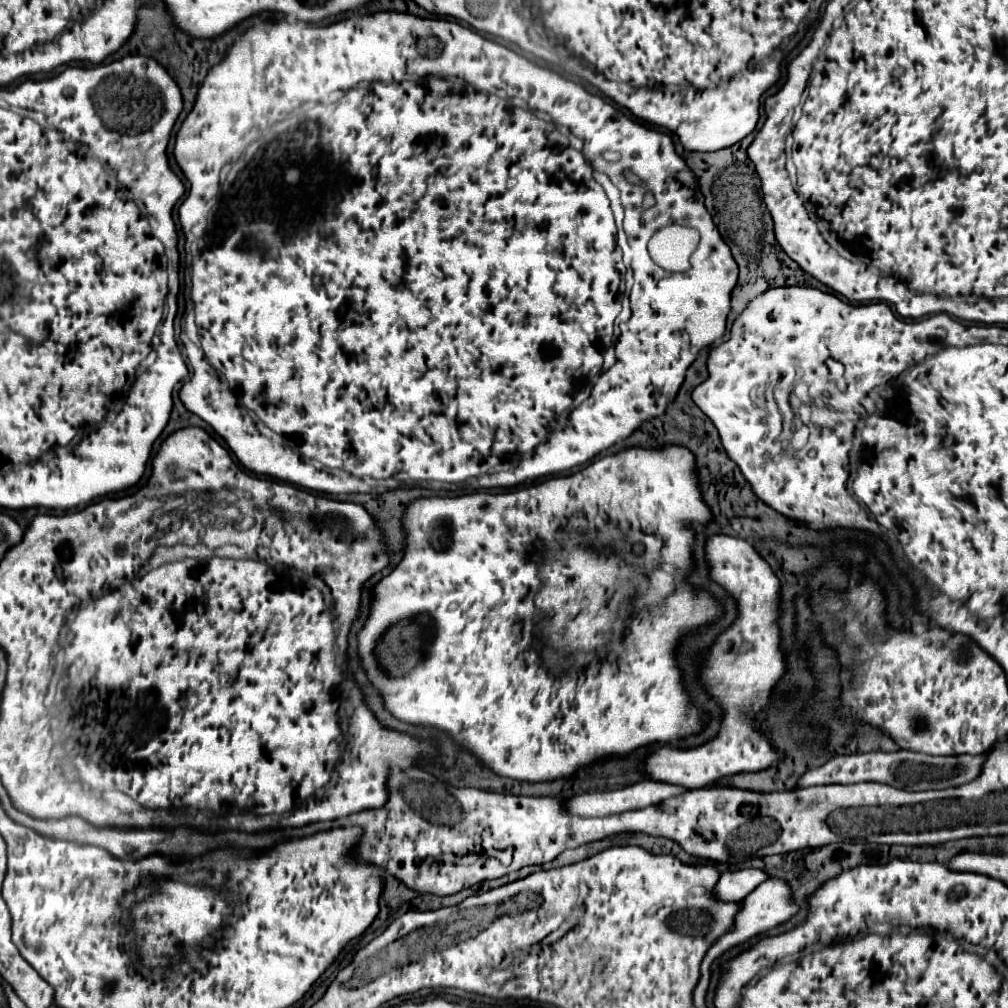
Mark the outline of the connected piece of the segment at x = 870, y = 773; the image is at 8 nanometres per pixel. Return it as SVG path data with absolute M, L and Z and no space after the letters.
M894 751L894 753L864 753L864 755L838 755L826 761L824 765L806 771L798 785L810 787L810 785L850 785L850 783L862 783L862 781L876 781L886 783L896 789L906 791L926 791L926 789L946 789L946 787L958 787L968 781L974 781L980 775L982 763L986 759L984 755L956 755L956 757L932 757L924 753L912 753L912 751Z

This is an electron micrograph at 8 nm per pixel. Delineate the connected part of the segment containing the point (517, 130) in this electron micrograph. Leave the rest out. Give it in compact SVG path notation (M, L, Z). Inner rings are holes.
M378 11L378 13L366 13L366 15L364 15L364 17L352 17L352 19L346 19L346 21L338 21L338 23L334 23L334 25L328 25L328 26L325 26L325 27L316 27L316 26L315 26L315 25L313 25L313 24L310 24L310 23L302 23L302 21L290 21L290 19L287 19L287 17L285 17L285 16L284 16L284 17L280 17L280 16L279 16L279 15L277 15L277 14L275 14L275 13L273 13L273 12L263 12L263 13L261 13L261 19L260 19L260 21L258 21L258 22L255 22L255 24L254 24L254 25L252 25L252 27L250 27L250 29L248 29L248 31L244 31L244 33L242 33L242 35L240 35L240 37L238 37L238 39L236 39L236 41L234 41L234 43L232 43L232 45L230 45L230 47L228 47L228 51L226 51L226 57L224 57L224 59L222 59L222 61L220 61L220 63L218 63L218 65L214 65L214 67L212 67L212 69L210 69L210 71L208 71L208 77L206 77L206 79L204 79L204 81L202 81L202 85L200 85L200 91L198 91L198 95L196 95L196 103L194 103L194 107L192 107L192 111L190 111L190 113L188 113L188 115L186 115L186 119L184 119L184 121L182 121L182 127L180 127L180 129L178 129L178 133L176 133L176 145L174 145L174 157L176 157L176 163L178 163L178 167L180 167L180 169L182 169L182 173L184 173L184 177L186 177L186 179L188 179L188 181L190 181L190 193L188 193L188 197L186 197L186 199L184 199L184 201L182 201L182 205L180 205L180 207L178 207L178 217L180 217L180 225L182 225L182 231L184 231L184 237L185 237L185 238L186 238L186 243L185 243L185 251L196 251L196 253L194 253L194 257L192 257L192 293L190 293L190 297L192 297L192 301L194 301L194 312L193 312L193 310L191 310L191 311L190 311L190 312L189 312L189 313L188 313L188 314L187 314L187 315L186 315L186 318L185 318L185 320L184 320L184 321L185 321L185 322L184 322L184 324L183 324L183 328L182 328L182 333L181 333L181 335L180 335L180 341L182 341L182 345L184 345L184 349L186 349L186 357L188 357L188 361L190 361L190 365L192 365L192 377L190 377L190 379L188 379L188 381L186 381L186 383L184 383L184 385L182 385L182 389L180 389L180 393L178 393L178 395L180 395L180 401L182 401L182 403L184 403L184 407L186 407L186 409L188 409L188 411L190 411L190 413L194 413L194 415L198 415L198 417L200 417L200 419L202 419L202 421L206 421L206 423L208 423L208 425L210 425L210 427L212 427L212 429L214 429L214 431L216 431L216 433L218 433L218 435L220 435L220 437L222 437L222 439L224 439L224 441L226 441L226 445L228 445L228 447L230 447L230 449L232 449L232 453L234 453L234 455L236 455L236 457L238 457L238 461L240 461L240 463L242 463L242 465L244 465L244 467L246 467L246 469L250 469L250 471L254 471L254 473L258 473L258 475L268 475L268 477L276 477L276 479L282 479L282 481L288 481L288 483L292 483L292 485L298 485L298 487L306 487L306 489L312 489L312 491L318 491L318 493L372 493L372 494L377 494L377 495L379 495L379 494L382 494L382 493L386 493L386 492L387 492L387 491L394 491L394 489L400 489L400 487L410 487L410 488L415 488L415 487L420 487L420 488L423 488L423 489L431 489L431 490L435 490L435 491L439 491L439 490L441 490L441 489L448 489L448 488L450 488L450 486L453 486L453 483L454 483L454 485L458 485L458 483L462 483L462 481L464 481L464 479L468 479L468 477L472 477L472 479L476 479L476 481L480 481L480 487L486 487L486 489L490 489L490 487L516 487L516 485L522 485L522 483L526 483L526 481L532 481L532 479L538 479L538 477L544 477L544 475L550 475L550 473L558 473L558 471L568 471L568 469L572 469L572 467L576 467L576 465L582 465L582 463L586 463L586 461L588 461L588 459L592 459L592 457L594 457L594 455L598 455L598 453L602 453L602 451L604 451L604 449L608 449L608 447L611 447L611 446L613 446L613 445L615 445L615 444L616 444L616 443L618 443L618 441L622 441L622 439L626 439L626 437L630 437L630 435L632 435L632 433L634 433L634 431L636 431L636 429L638 429L638 427L640 427L640 425L642 425L642 423L644 423L644 421L650 421L650 419L654 419L654 417L660 417L660 415L664 415L664 411L666 411L666 407L668 407L668 403L670 403L670 401L674 401L674 397L676 397L676 393L678 393L678 389L680 389L680 385L682 385L682 383L684 383L684 377L686 377L686 369L688 369L688 367L690 367L690 365L692 365L692 363L694 363L694 361L696 361L696 357L698 357L698 353L700 353L700 349L704 349L704 347L708 347L708 345L712 345L712 343L714 343L714 341L718 341L718 339L720 339L720 337L724 337L724 333L726 333L726 317L728 317L728 313L730 313L730 293L732 293L732 289L734 289L734 285L736 285L736 279L738 279L738 265L736 265L736 261L734 261L734 259L732 259L732 253L730 253L730 247L728 247L728 245L726 245L726 243L724 243L724 239L722 239L722 235L720 235L720 231L718 231L718 227L716 227L716 225L714 225L714 221L712 221L712 217L710 217L710 213L708 213L708 211L706 211L706 207L704 207L704 197L702 197L702 193L700 193L700 189L698 189L698 185L696 185L696 179L694 179L694 177L692 177L692 173L690 173L690 169L688 169L688 167L686 167L686 163L684 163L684 161L682 161L682 159L680 159L680 157L678 157L678 155L676 155L676 151L674 151L674 145L672 145L672 139L670 139L670 137L668 137L668 135L664 135L664 133L660 133L660 131L657 131L657 130L654 130L654 129L649 129L649 128L647 128L647 127L645 127L645 126L644 126L644 125L641 125L641 124L639 124L639 123L637 123L637 122L634 122L634 121L632 121L632 119L628 119L628 117L626 117L626 115L622 115L622 113L620 113L620 111L616 111L616 109L614 109L614 107L612 107L612 105L610 105L610 103L606 103L606 101L605 101L605 99L604 99L604 98L603 98L603 97L602 97L602 96L601 96L601 95L600 95L600 94L596 94L596 93L601 93L601 92L600 92L600 91L599 91L599 90L598 90L598 89L597 89L597 88L596 88L596 87L594 87L594 86L592 86L592 85L590 85L590 83L588 83L588 82L586 82L586 81L583 81L583 80L581 80L581 84L580 84L580 83L578 83L578 82L577 82L577 81L574 81L574 80L573 80L573 79L570 79L570 78L567 78L567 77L566 77L566 76L564 76L564 75L561 75L561 74L559 74L559 73L554 73L554 71L550 71L550 69L544 69L544 67L538 67L538 65L534 65L534 63L532 63L532 61L530 61L530 60L528 60L528 59L526 59L526 57L522 57L522 55L518 55L518 53L514 53L514 51L510 51L510 49L508 49L508 47L506 47L506 46L504 46L504 45L502 45L502 44L501 44L501 45L500 45L500 43L497 43L497 42L496 42L496 41L492 41L492 40L490 40L490 39L486 39L486 38L484 38L484 37L483 37L483 36L482 36L482 35L480 35L480 34L479 34L479 33L477 33L477 32L475 32L475 31L471 31L471 30L470 30L470 29L466 29L466 27L462 27L462 25L458 25L458 23L454 23L454 21L446 21L446 19L422 19L422 17L416 17L416 15L410 15L410 13L400 13L400 11ZM562 128L568 128L568 129L570 129L570 131L572 131L572 133L574 133L574 135L575 135L575 136L576 136L576 137L580 137L580 139L586 139L586 157L588 157L588 161L592 161L592 165L590 165L590 163L588 163L588 161L586 161L586 159L584 159L584 155L582 155L582 153L580 153L580 151L576 151L576 149L574 149L574 147L570 147L570 145L568 145L568 141L564 141L564 135L560 135L560 131L559 131L559 130L560 130L560 129L562 129ZM606 149L612 149L612 151L616 151L616 153L620 153L620 155L622 155L622 159L620 159L620 161L616 161L616 163L608 163L608 161L606 161L606 159L604 159L604 157L602 157L602 153L604 153L604 151L606 151ZM226 163L232 163L232 165L230 165L230 173L228 173L228 179L226 179L226 183L222 183L222 187L220 187L220 169L222 169L222 167L224 167L224 165L226 165ZM620 179L622 179L622 189L620 189L620 195L618 195L618 189L616 189L616 185L614 185L614 183L620 183ZM304 181L320 181L320 189L312 189L312 185L304 185ZM648 191L649 191L649 192L651 192L651 193L652 193L652 194L653 194L653 196L654 196L654 198L655 198L655 202L656 202L656 203L655 203L655 205L654 205L654 207L650 207L650 209L646 209L646 215L644 215L644 207L642 207L642 199L644 199L644 193L648 193ZM622 219L624 219L624 223L628 223L628 235L627 235L627 236L628 236L628 237L626 237L626 233L624 233L624 229L622 229ZM668 223L680 223L680 225L686 225L686 227L694 227L694 229L696 229L696 231L698 231L698 233L700 233L700 243L698 243L698 249L696 249L696 251L694 251L694 255L692 255L692 267L690 267L690 269L688 269L688 271L684 271L684 273L672 273L672 271L664 271L664 269L662 269L662 267L658 267L658 265L656 265L656 263L654 263L654 261L652 261L652 259L650 259L650 255L648 255L648 249L646 249L646 245L648 245L648 241L650 241L650 237L652 237L652 235L654 235L654 233L656 233L656 229L660 229L660 227L664 227L664 225L668 225ZM616 227L618 227L618 245L620 245L620 249L621 249L621 250L622 250L622 253L623 253L623 259L622 259L622 253L618 253L618 251L616 251L616 249L618 249L618 245L616 245ZM202 239L204 239L204 243L202 243L202 245L200 245L200 249L198 249L198 242L199 242L199 241L200 241L200 240L202 240ZM612 327L614 327L614 333L613 333L613 339L614 339L614 340L616 340L616 339L617 339L617 340L616 340L616 341L615 341L615 343L614 343L614 348L615 348L615 352L616 352L616 363L614 363L614 367L610 367L610 371L604 371L604 373L602 373L602 375L600 375L600 377L598 377L598 381L596 381L596 385L594 385L594 389L592 389L592 395L590 395L590 397L588 397L588 399L586 399L586 401L584 401L584 403L582 403L582 405L580 405L580 407L578 407L578 409L574 409L574 411L572 411L572 413L570 413L570 419L568 419L568 425L566 425L566 427L564 427L564 429L560 429L560 431L552 431L552 437L548 437L548 441L544 441L544 439L546 439L546 431L550 431L550 427L552 427L552 423L554 423L554 419L556 419L556 415L558 415L558 409L564 409L564 407L566 407L566 405L568 405L568 397L572 397L572 393L574 393L574 391L576 391L576 385L578 385L578 379L594 379L594 377L596 377L596 375L598 375L598 373L600 373L600 371L602 371L602 355L604 355L604 351L606 351L606 349L608 349L608 347L610 347L610 345L612 345ZM212 367L214 367L214 369L216 369L216 371L218 371L218 373L220 373L220 375L222 375L222 377L224 377L224 379L226 379L226 381L228 381L228 385L224 385L224 381L220 381L220 379L216 379L216 371L214 371L214 369L212 369ZM246 407L248 407L248 409L250 409L250 411L254 411L254 413L256 413L256 423L254 423L254 419L252 419L252 417L250 417L250 415L248 415L248 411L246 411Z

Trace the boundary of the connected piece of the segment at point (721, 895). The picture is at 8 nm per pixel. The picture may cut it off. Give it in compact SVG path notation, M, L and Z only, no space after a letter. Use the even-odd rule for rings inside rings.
M742 869L742 871L722 873L720 881L712 889L712 895L724 903L742 901L748 893L752 893L766 879L768 877L764 877L764 873L760 873L760 869Z

